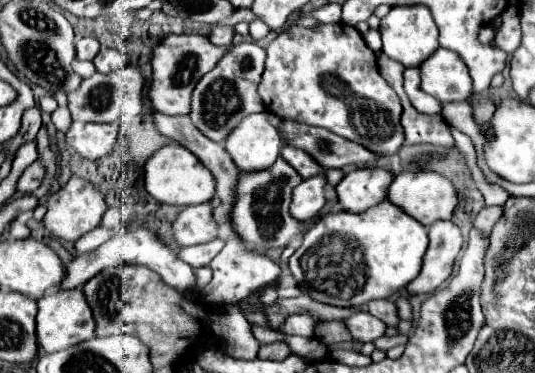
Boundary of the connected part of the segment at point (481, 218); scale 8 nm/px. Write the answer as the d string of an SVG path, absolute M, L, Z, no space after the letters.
M485 206L485 208L477 214L473 226L489 234L491 228L493 228L493 224L497 224L497 220L501 218L501 214L503 214L503 206Z

